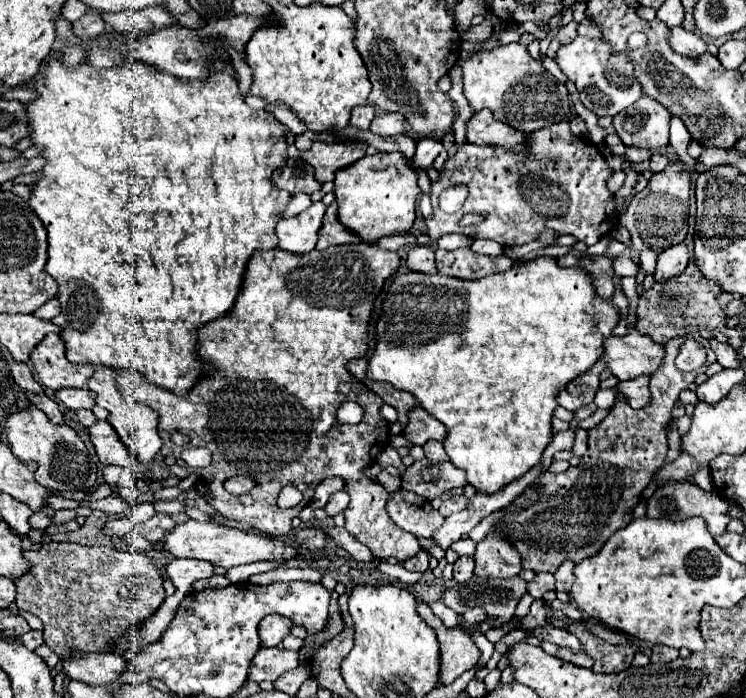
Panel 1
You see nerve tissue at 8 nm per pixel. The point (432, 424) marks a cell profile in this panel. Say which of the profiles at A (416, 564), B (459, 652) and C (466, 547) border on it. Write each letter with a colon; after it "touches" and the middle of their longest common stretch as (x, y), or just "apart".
A: apart
B: apart
C: apart

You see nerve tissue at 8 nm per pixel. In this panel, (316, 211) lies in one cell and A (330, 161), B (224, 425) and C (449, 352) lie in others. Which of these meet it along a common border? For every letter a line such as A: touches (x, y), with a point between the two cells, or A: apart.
A: apart
B: touches (294, 253)
C: apart

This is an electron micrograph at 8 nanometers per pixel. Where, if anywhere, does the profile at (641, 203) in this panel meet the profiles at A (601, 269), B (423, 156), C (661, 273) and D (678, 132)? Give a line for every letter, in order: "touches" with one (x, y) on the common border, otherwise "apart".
A: apart
B: apart
C: touches (669, 246)
D: touches (683, 164)

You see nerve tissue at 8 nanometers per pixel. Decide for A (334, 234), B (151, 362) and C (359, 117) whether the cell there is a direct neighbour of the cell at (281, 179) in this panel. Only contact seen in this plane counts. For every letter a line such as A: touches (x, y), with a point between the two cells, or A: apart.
A: apart
B: touches (275, 184)
C: apart

